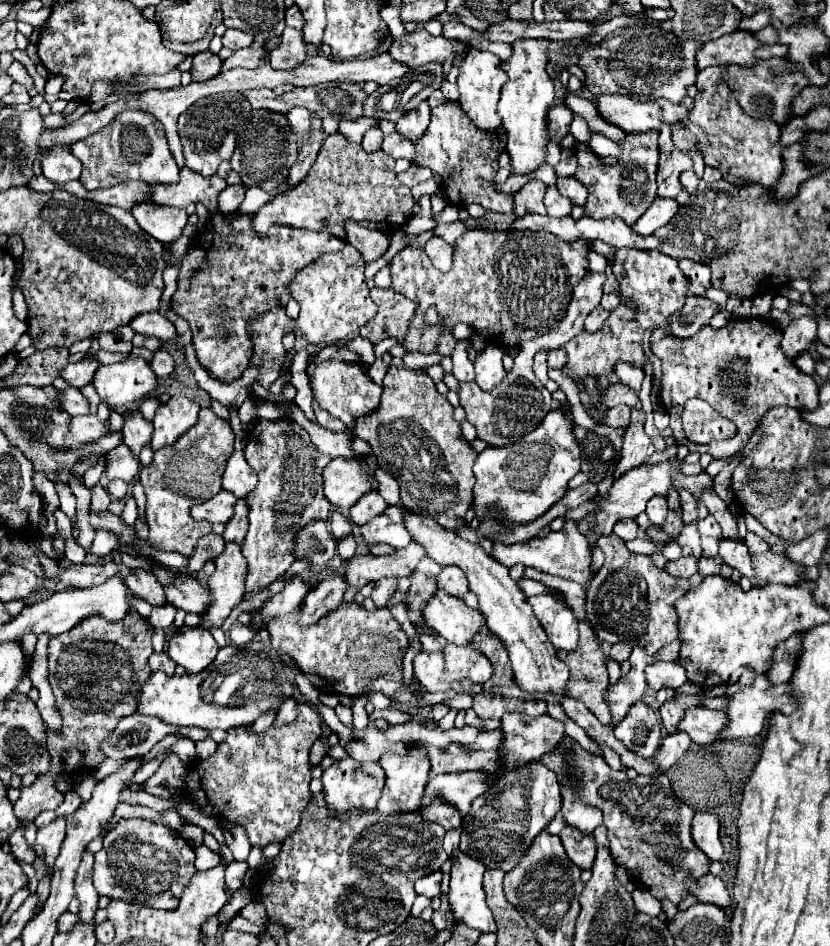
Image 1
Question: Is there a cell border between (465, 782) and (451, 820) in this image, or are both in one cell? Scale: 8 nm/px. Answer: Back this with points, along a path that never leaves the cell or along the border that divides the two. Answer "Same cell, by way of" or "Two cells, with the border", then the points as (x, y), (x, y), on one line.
Two cells, with the border (421, 808), (429, 805), (432, 799), (442, 798), (444, 801), (455, 805), (463, 816)

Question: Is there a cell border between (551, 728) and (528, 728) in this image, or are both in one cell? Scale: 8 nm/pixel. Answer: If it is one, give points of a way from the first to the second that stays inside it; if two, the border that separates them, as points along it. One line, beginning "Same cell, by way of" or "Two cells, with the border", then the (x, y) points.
Same cell, by way of (540, 728)

